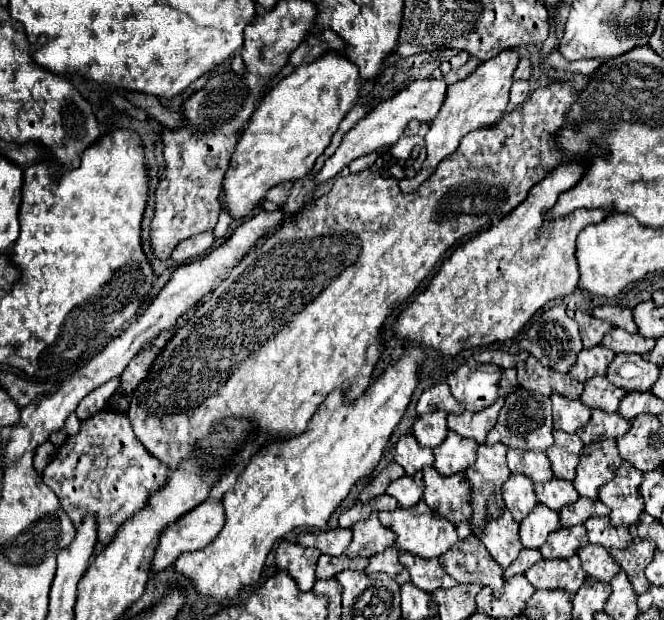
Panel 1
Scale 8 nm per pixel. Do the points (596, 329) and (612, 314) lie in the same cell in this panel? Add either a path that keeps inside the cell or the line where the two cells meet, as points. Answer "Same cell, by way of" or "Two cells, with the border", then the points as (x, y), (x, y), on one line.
Two cells, with the border (591, 312), (591, 314), (595, 318), (610, 322), (614, 327)

